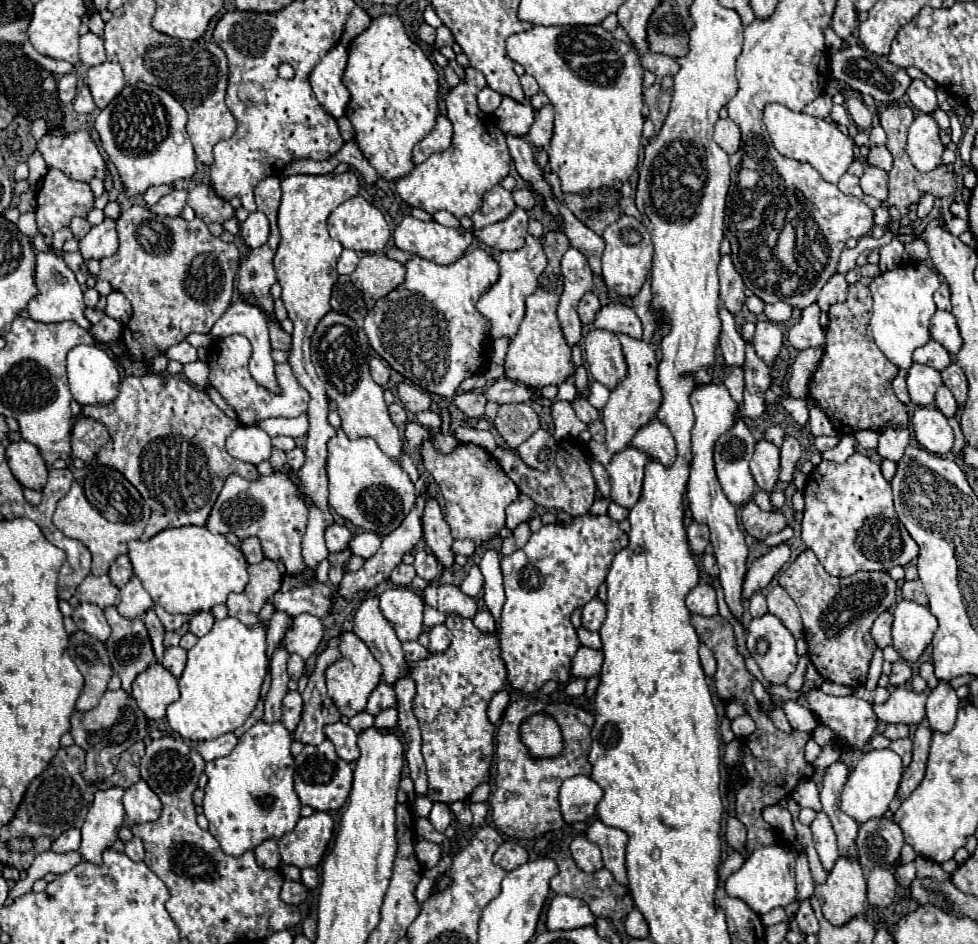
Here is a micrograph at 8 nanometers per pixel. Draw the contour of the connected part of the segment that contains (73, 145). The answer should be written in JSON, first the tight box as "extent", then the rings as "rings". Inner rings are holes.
{"extent":[38,130,106,182],"rings":[[[84,130],[68,134],[66,138],[46,134],[38,140],[38,150],[50,168],[58,168],[74,180],[90,182],[94,176],[104,178],[106,174],[106,162]]]}

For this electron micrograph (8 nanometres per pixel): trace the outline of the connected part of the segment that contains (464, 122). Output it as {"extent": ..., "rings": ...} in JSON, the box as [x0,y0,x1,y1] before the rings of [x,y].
{"extent":[396,66,510,218],"rings":[[[472,66],[466,68],[466,80],[452,88],[446,96],[448,118],[454,126],[452,146],[440,154],[432,154],[422,164],[418,164],[410,176],[396,182],[400,198],[412,206],[422,208],[430,214],[446,210],[456,218],[472,216],[480,204],[486,190],[500,184],[510,170],[510,152],[506,146],[504,132],[496,128],[492,116],[480,112],[476,94],[480,92],[480,72]]]}

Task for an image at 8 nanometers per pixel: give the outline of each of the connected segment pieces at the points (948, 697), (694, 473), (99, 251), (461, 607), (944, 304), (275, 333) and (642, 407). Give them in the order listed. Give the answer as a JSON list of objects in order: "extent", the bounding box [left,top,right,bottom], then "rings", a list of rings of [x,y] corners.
[{"extent":[926,680,960,732],"rings":[[[940,680],[926,700],[926,716],[930,728],[940,732],[950,732],[956,722],[958,704],[960,700],[956,696],[956,690],[948,684],[948,680]]]},{"extent":[686,382,748,618],"rings":[[[712,382],[694,390],[690,396],[690,404],[696,416],[696,424],[692,430],[692,464],[690,464],[690,480],[688,480],[688,494],[686,494],[688,506],[692,510],[694,520],[710,528],[710,542],[714,546],[714,556],[720,566],[718,578],[720,578],[726,602],[730,610],[738,618],[742,618],[742,584],[744,584],[744,574],[746,574],[748,548],[744,542],[744,534],[738,526],[736,508],[724,496],[720,482],[716,478],[714,460],[712,460],[712,452],[714,452],[714,444],[718,436],[722,436],[724,432],[728,432],[728,428],[732,428],[732,424],[736,424],[734,414],[738,410],[738,404],[732,400],[730,392],[720,382]]]},{"extent":[80,220,118,258],"rings":[[[104,220],[102,224],[94,226],[82,240],[80,240],[80,254],[88,258],[106,258],[118,250],[118,232],[116,220]]]},{"extent":[422,584,478,618],"rings":[[[428,584],[422,596],[426,606],[432,606],[444,614],[458,614],[464,618],[474,618],[478,606],[474,598],[466,596],[458,586],[454,584]]]},{"extent":[934,280,950,310],"rings":[[[942,280],[938,292],[934,294],[934,302],[938,306],[938,310],[950,310],[950,290],[948,290],[948,284]]]},{"extent":[268,322,290,350],"rings":[[[268,322],[270,326],[270,342],[272,342],[272,348],[278,348],[278,350],[290,350],[290,334],[284,332],[276,322]]]},{"extent":[588,322,668,466],"rings":[[[662,322],[656,328],[652,344],[642,342],[642,340],[634,340],[634,338],[630,338],[626,334],[618,334],[618,340],[622,344],[622,350],[624,350],[624,356],[626,356],[626,364],[628,364],[628,376],[616,386],[616,390],[612,390],[610,400],[608,400],[608,404],[602,410],[602,422],[606,426],[606,440],[604,440],[604,444],[596,444],[594,446],[596,450],[592,450],[592,446],[588,446],[594,462],[600,462],[600,464],[606,466],[612,460],[612,456],[616,452],[622,452],[624,448],[628,448],[632,436],[656,416],[656,410],[660,408],[660,402],[662,402],[662,392],[660,392],[658,380],[656,380],[658,376],[656,376],[656,370],[654,370],[654,356],[656,356],[654,350],[658,348],[660,338],[666,332],[668,332],[668,324]]]}]

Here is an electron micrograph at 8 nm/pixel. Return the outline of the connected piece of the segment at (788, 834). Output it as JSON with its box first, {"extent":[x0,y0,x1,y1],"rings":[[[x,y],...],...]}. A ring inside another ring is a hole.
{"extent":[762,806,796,842],"rings":[[[768,806],[762,816],[764,816],[764,820],[768,824],[772,824],[776,830],[780,830],[786,840],[790,840],[790,842],[794,840],[796,834],[794,834],[794,826],[792,826],[792,816],[790,816],[790,812],[786,808],[782,808],[782,806]]]}

